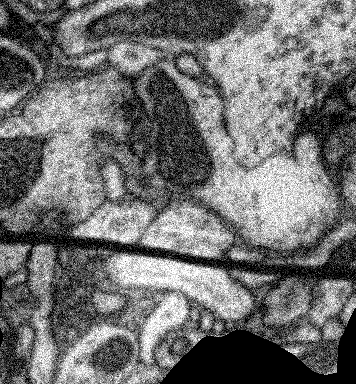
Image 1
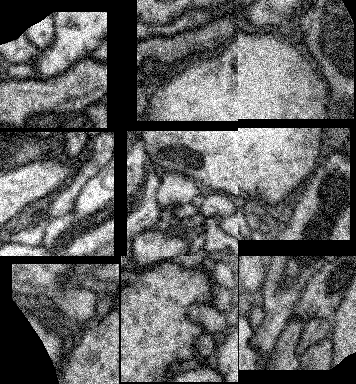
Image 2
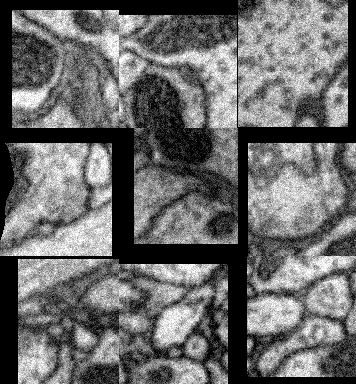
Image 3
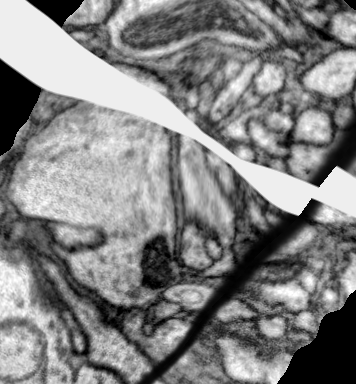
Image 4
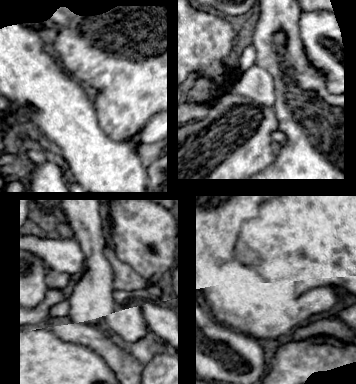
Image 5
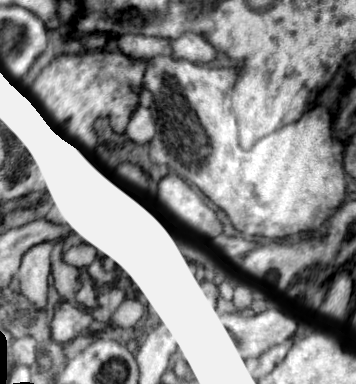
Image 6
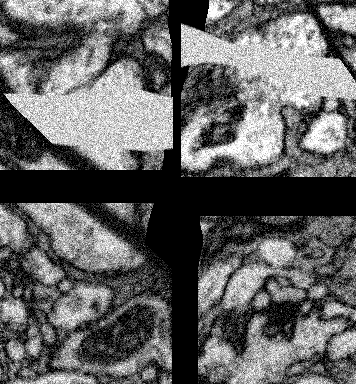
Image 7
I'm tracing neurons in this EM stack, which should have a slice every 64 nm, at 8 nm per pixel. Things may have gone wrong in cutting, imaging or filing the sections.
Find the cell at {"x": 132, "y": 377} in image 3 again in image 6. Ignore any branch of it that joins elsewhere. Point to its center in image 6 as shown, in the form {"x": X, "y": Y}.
{"x": 252, "y": 335}

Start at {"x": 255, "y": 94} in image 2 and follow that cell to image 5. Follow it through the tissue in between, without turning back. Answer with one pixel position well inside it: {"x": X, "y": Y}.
{"x": 245, "y": 290}

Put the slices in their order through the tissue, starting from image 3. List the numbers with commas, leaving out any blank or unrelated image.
3, 5, 1, 6, 7, 4, 2

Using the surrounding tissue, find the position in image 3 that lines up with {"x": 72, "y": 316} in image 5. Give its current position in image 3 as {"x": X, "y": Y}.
{"x": 253, "y": 332}

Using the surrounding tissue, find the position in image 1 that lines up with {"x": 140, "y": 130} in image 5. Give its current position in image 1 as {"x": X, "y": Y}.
{"x": 99, "y": 182}

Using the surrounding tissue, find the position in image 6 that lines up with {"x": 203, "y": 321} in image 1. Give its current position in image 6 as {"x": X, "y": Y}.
{"x": 238, "y": 306}

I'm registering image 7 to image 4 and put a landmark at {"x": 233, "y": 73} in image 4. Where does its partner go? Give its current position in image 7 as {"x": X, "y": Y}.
{"x": 45, "y": 319}

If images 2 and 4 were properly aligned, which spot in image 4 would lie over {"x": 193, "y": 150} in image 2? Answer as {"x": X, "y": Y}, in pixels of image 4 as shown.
{"x": 147, "y": 255}

